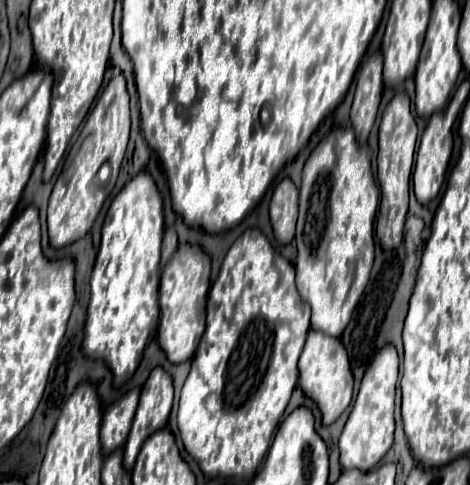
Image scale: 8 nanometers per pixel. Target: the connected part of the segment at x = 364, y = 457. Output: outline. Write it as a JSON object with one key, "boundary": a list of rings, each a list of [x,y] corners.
{"boundary":[[[384,345],[366,367],[358,397],[348,415],[348,421],[342,429],[338,447],[340,447],[340,465],[344,469],[372,469],[392,447],[394,437],[394,393],[398,381],[398,353],[394,345]]]}

